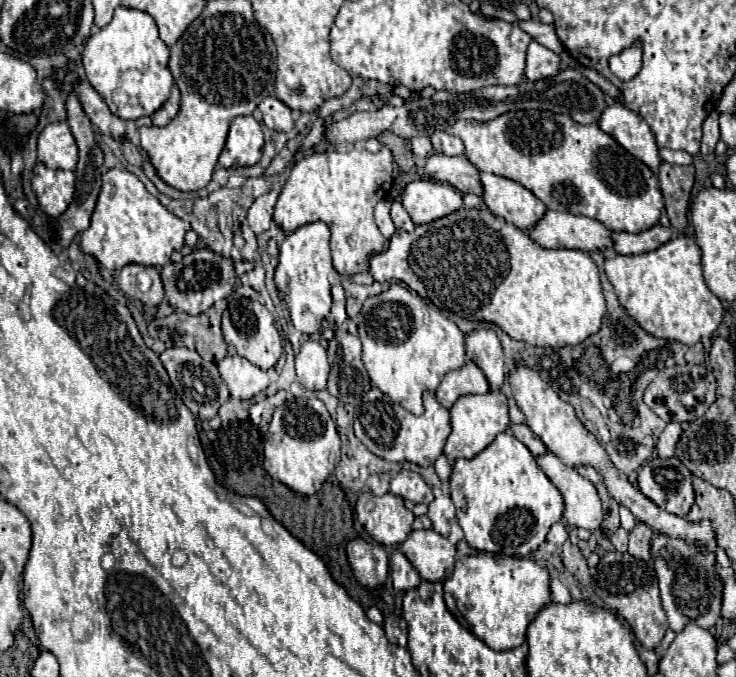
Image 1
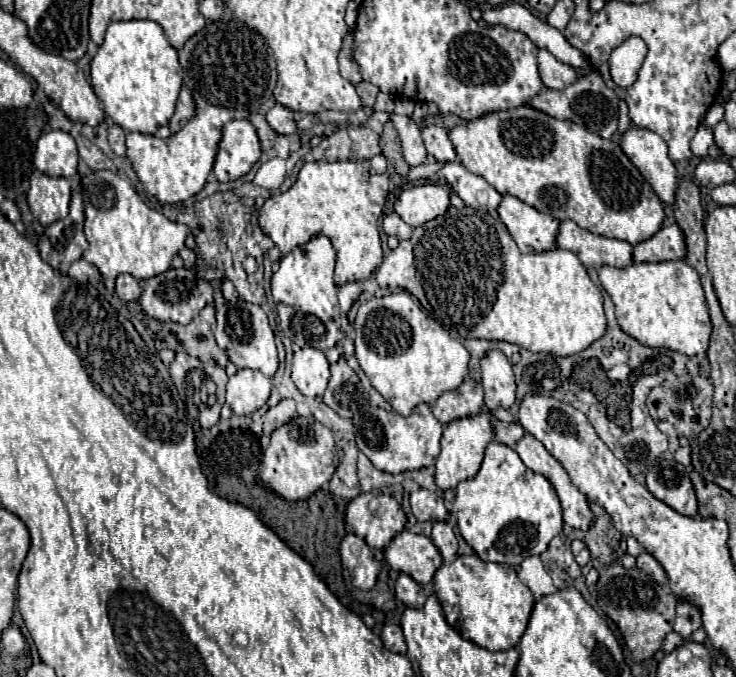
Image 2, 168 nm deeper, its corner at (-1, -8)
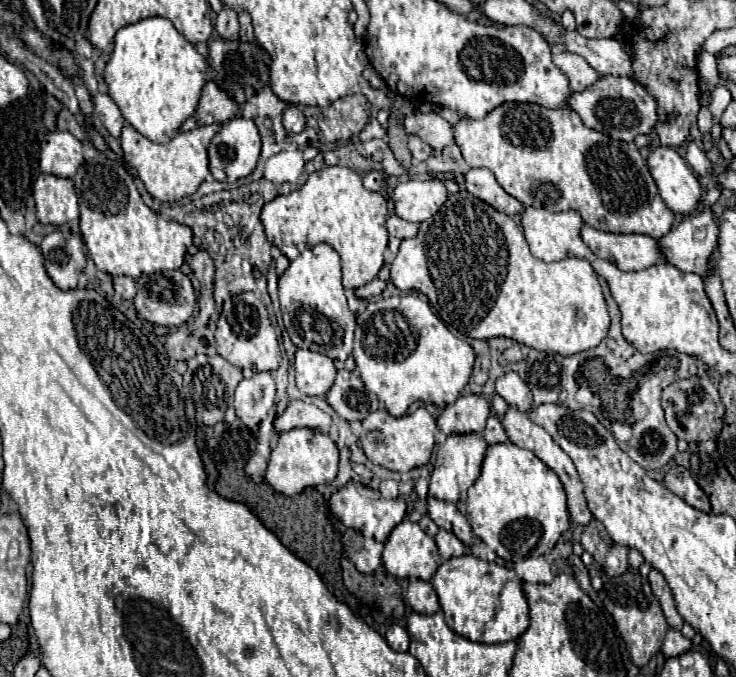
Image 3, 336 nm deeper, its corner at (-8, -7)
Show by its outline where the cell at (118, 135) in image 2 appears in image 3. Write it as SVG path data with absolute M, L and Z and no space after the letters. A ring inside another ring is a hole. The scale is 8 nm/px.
M102 92L94 94L90 100L92 100L92 106L94 106L96 118L106 126L110 136L118 138L120 130L124 126L124 118L122 118L120 108L116 106L116 102L108 94L102 94Z

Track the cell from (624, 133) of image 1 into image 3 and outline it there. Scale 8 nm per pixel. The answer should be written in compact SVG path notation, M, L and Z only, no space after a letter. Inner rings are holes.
M652 148L648 156L648 168L656 180L664 204L674 214L688 216L698 208L702 186L690 164L676 152L676 148Z

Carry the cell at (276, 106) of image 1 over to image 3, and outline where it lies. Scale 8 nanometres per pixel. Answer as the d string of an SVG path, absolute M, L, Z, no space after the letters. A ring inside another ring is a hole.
M288 104L288 108L284 110L284 128L286 132L302 132L306 128L306 116L302 114L302 110L296 104Z

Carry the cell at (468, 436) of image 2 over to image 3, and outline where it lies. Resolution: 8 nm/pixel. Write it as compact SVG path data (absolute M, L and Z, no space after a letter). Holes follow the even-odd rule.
M464 434L464 436L448 436L440 446L436 454L436 464L430 474L430 490L428 496L444 502L458 502L464 498L466 490L474 484L474 480L480 474L480 466L484 460L486 444L480 434Z

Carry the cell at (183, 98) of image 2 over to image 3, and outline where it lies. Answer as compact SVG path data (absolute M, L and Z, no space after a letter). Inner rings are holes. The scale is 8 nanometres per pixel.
M208 80L208 84L202 90L202 98L196 110L198 124L224 124L228 120L234 120L240 114L240 104L224 92L216 82Z

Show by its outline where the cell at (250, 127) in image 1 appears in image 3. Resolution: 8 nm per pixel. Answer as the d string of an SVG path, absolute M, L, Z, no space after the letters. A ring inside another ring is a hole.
M236 118L222 124L208 146L210 172L218 182L236 182L248 176L260 156L260 134L252 120Z

